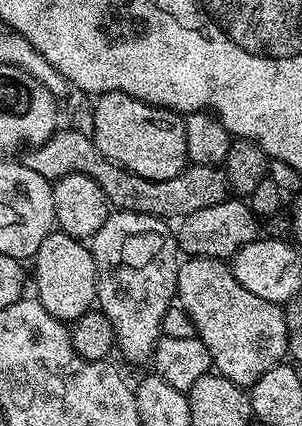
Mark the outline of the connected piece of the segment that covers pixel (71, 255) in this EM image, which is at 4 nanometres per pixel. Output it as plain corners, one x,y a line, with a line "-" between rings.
53,232
42,240
34,259
36,265
35,297
59,322
71,324
87,310
97,305
96,269
91,249
81,239
72,238
63,232

